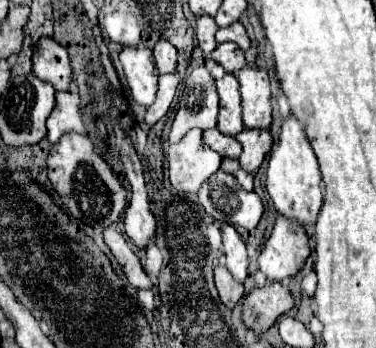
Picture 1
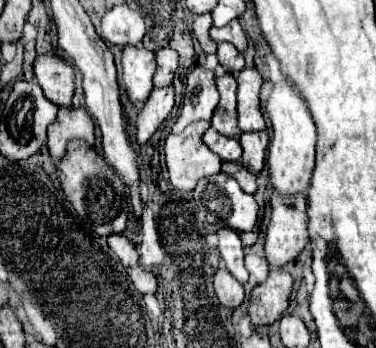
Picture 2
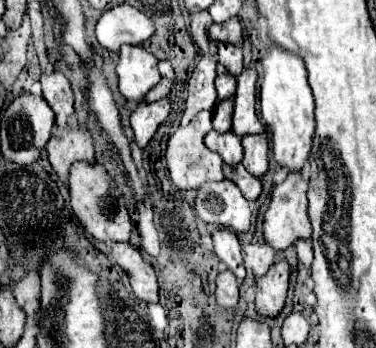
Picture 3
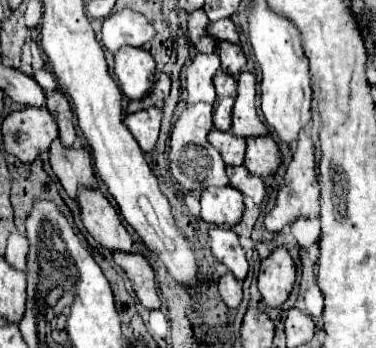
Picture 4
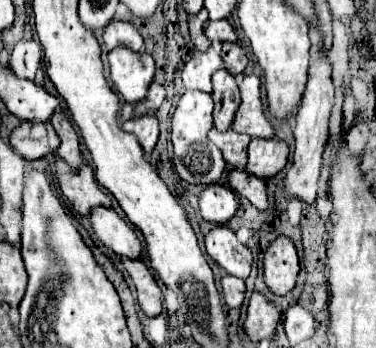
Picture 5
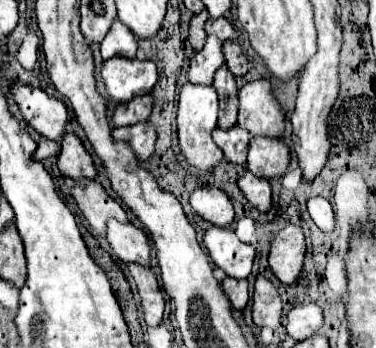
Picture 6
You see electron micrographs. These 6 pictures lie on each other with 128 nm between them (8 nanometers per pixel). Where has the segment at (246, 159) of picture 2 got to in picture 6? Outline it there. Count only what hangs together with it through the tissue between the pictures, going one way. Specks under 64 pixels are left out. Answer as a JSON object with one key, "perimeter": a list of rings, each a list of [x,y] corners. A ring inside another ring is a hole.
{"perimeter":[[[250,138],[248,170],[254,176],[272,180],[286,172],[290,164],[290,150],[280,138]]]}

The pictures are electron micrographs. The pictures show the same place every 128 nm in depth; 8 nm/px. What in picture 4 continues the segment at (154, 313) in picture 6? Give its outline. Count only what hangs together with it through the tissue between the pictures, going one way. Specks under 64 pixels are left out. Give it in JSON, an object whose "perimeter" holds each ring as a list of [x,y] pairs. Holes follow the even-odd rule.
{"perimeter":[[[114,252],[114,262],[130,278],[140,304],[146,306],[148,310],[160,308],[156,278],[150,262],[142,254],[134,254],[134,252]]]}

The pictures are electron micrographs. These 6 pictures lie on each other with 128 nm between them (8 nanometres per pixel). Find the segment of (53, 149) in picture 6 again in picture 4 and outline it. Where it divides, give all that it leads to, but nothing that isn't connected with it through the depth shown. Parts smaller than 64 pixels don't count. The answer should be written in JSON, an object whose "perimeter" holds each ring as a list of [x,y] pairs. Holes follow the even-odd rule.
{"perimeter":[[[22,108],[2,120],[2,142],[6,154],[32,162],[58,138],[58,126],[46,108]]]}

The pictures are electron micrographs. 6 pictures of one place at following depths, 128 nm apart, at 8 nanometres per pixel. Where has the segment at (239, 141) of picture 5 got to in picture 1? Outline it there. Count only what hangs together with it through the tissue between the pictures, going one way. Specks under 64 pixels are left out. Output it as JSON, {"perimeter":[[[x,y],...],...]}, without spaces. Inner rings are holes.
{"perimeter":[[[216,128],[214,130],[204,130],[204,142],[212,150],[216,150],[222,158],[238,158],[240,152],[242,152],[242,146],[240,146],[240,142],[236,138],[224,136]]]}

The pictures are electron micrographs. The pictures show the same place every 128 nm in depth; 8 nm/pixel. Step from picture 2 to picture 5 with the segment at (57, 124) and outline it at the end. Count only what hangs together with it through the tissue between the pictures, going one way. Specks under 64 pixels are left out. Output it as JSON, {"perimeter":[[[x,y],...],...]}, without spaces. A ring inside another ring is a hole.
{"perimeter":[[[56,158],[56,178],[62,194],[72,202],[78,214],[90,216],[90,210],[94,206],[110,206],[110,198],[104,190],[100,190],[94,170],[88,164],[72,168],[64,164],[64,160]]]}

